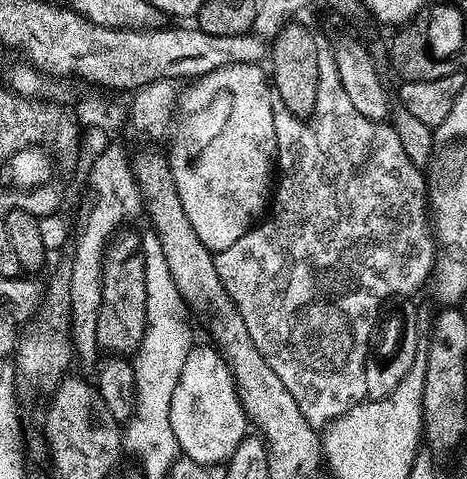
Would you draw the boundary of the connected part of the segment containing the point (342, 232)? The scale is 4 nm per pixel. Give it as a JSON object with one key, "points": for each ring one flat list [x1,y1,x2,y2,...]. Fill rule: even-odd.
{"points":[[321,47,318,54,318,90,312,115,307,118,292,115,290,109,279,99,273,99,274,134,276,135,276,160,278,161,278,183,270,200,270,215,261,219,249,228,234,246,226,246,226,250,215,253,218,278,222,278,222,286,226,294,234,302,234,306,242,314,242,322,246,322,246,330,250,330,250,338,254,338,254,346,274,366,274,374,286,382,286,390,294,394,294,402,298,402,298,410,310,422,313,428,320,430,337,420,346,410,359,404,368,396,366,390,366,370,370,363,368,343,372,340,372,331,376,328,376,319,380,316,380,307,384,300,391,296,408,296,416,292,424,283,429,283,438,260,438,245,430,219,430,205,426,191,426,176,421,165,414,163,402,148,402,138,392,129,391,123,366,118,354,108,346,89,342,87,342,78,338,78,336,53,331,47]]}

